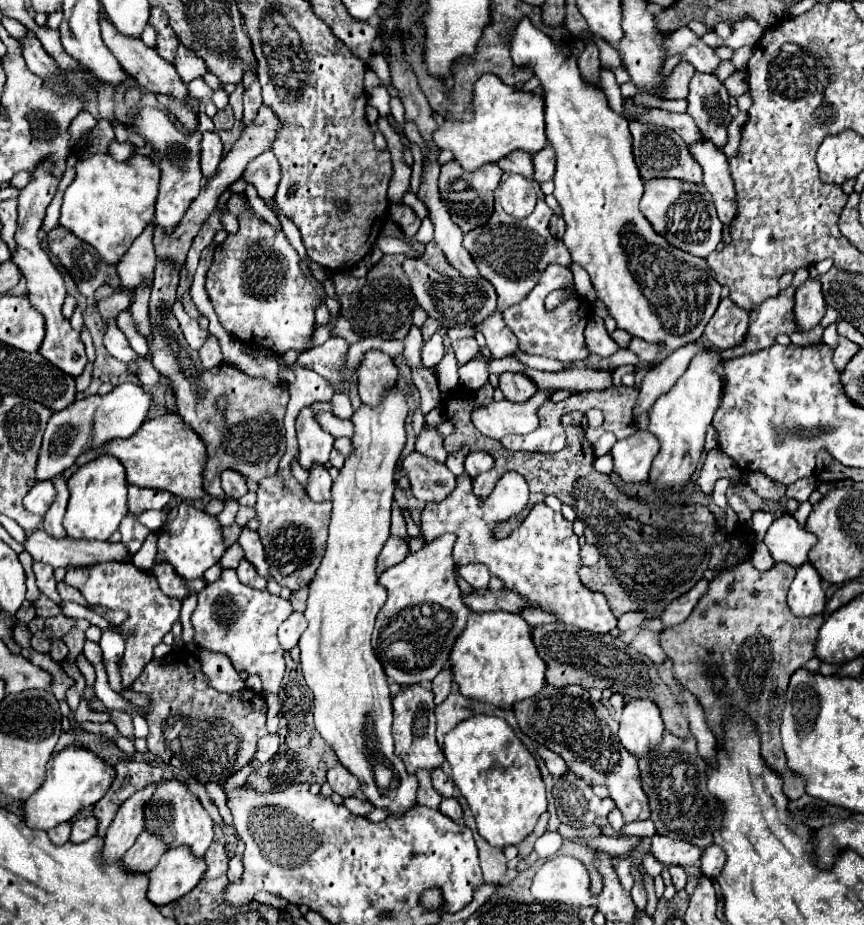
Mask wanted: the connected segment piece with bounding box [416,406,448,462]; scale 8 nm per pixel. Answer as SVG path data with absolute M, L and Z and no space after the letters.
M436 406L424 420L424 428L422 432L418 434L416 438L416 450L436 462L446 462L446 450L444 450L444 444L442 444L442 436L438 434L436 426L442 424L446 418L444 418L444 410L442 406Z

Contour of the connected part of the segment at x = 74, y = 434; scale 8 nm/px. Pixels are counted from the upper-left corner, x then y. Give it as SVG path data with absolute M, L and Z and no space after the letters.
M120 384L106 396L86 396L68 408L54 412L48 420L42 446L38 450L38 462L36 462L36 480L50 480L56 476L56 472L64 472L70 468L76 458L90 450L100 448L108 440L114 438L128 438L132 436L140 424L146 420L148 408L150 408L152 396L146 396L142 386L138 384Z

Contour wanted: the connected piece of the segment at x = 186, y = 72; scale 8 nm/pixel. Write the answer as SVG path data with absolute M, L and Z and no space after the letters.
M182 44L178 46L172 64L174 64L176 72L182 76L184 82L192 82L194 78L200 78L204 72L208 72L204 68L204 60L200 60L192 50L184 48Z

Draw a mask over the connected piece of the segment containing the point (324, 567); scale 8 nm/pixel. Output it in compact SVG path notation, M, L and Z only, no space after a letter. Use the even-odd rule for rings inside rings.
M392 384L384 390L384 396L378 406L362 404L352 414L354 424L354 436L352 436L352 452L346 458L344 468L332 482L332 520L330 520L330 536L328 536L328 548L324 554L324 560L316 572L316 578L310 584L308 594L308 608L304 612L308 620L308 628L300 638L300 650L302 650L302 674L306 680L306 686L314 694L314 724L324 742L334 750L340 764L354 774L360 780L360 788L366 796L366 800L374 808L388 810L388 816L402 816L410 808L416 806L416 788L418 778L414 774L408 774L402 760L394 754L394 740L392 740L392 696L388 690L388 680L384 674L384 668L380 660L374 654L371 645L371 637L375 625L376 614L384 606L386 592L376 584L376 558L384 546L384 542L390 536L390 506L392 496L396 488L396 468L400 464L400 454L406 444L406 416L408 416L408 402L406 394L398 384ZM372 722L372 734L368 734L366 724ZM378 752L382 756L382 762L394 772L394 778L386 790L380 790L374 778L372 758Z

